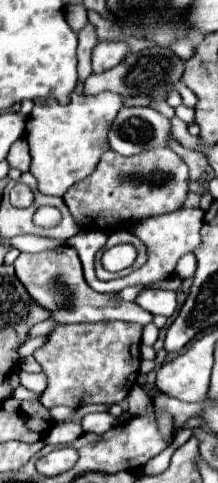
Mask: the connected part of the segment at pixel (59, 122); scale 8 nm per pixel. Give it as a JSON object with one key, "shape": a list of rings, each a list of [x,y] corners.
{"shape":[[[73,93],[69,105],[59,105],[55,99],[43,101],[35,99],[35,107],[27,119],[25,139],[31,149],[31,173],[39,183],[39,191],[47,195],[63,195],[69,187],[89,177],[101,155],[109,151],[107,133],[113,119],[123,107],[125,97],[117,93],[83,95]]]}

